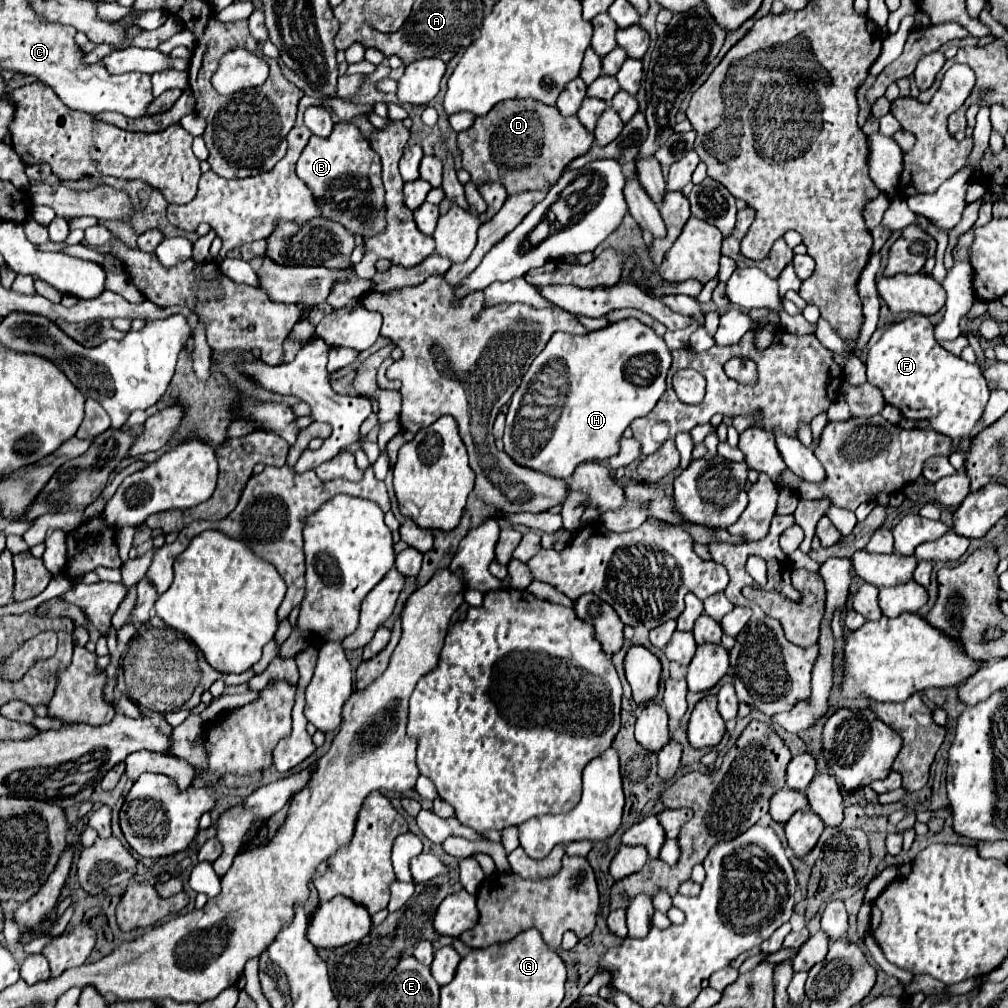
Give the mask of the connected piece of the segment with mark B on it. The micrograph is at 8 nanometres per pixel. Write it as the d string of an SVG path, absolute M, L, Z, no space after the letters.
M338 122L330 138L310 136L310 142L296 164L296 174L314 194L322 218L342 224L360 238L370 238L370 234L380 234L386 230L386 192L380 176L382 160L370 142L366 142L358 126Z

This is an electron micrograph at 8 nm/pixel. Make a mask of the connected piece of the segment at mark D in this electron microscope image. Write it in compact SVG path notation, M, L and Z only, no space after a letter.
M532 98L498 102L486 116L476 118L468 130L458 132L462 168L470 172L472 182L476 186L502 182L510 196L524 190L550 188L568 164L586 154L592 144L592 132L588 132L576 116L564 118L558 108Z

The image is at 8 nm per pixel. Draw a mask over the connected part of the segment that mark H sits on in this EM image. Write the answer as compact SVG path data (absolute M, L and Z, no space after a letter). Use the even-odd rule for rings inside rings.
M620 320L582 336L572 336L566 332L554 334L544 350L534 358L522 386L510 400L504 430L506 454L514 462L544 472L552 478L568 478L580 462L606 460L614 456L618 452L618 440L628 424L640 416L646 416L664 394L670 364L672 354L664 338L640 320ZM540 372L550 372L550 386L560 386L558 396L546 398L540 392L530 390L532 380Z

